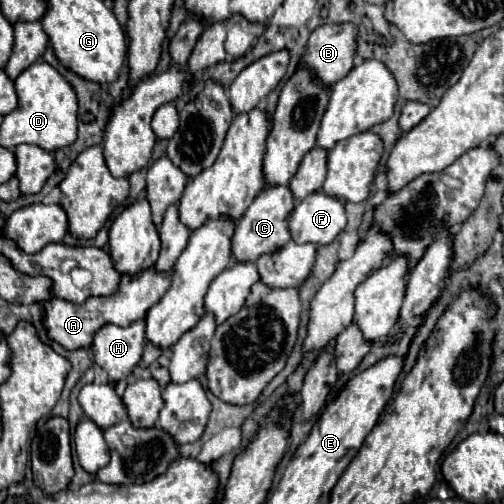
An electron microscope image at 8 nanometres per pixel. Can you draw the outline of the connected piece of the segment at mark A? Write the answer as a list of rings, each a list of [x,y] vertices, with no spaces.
[[[148,268],[136,276],[124,276],[120,280],[120,286],[114,294],[110,296],[100,296],[100,298],[88,298],[84,304],[72,304],[60,298],[52,298],[50,302],[44,304],[46,316],[44,316],[44,326],[48,328],[48,336],[62,344],[68,350],[76,348],[90,348],[96,330],[100,326],[106,326],[108,322],[116,326],[130,326],[132,322],[140,320],[146,316],[146,312],[162,298],[162,294],[170,286],[170,272],[168,274],[158,274],[154,268]]]

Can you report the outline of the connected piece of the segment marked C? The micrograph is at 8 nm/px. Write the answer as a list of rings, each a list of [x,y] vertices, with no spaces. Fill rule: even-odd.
[[[274,186],[264,188],[250,208],[244,212],[242,220],[236,224],[236,232],[232,236],[232,260],[234,262],[254,262],[262,254],[270,254],[278,250],[290,240],[288,232],[288,216],[294,208],[294,198],[288,186]]]

